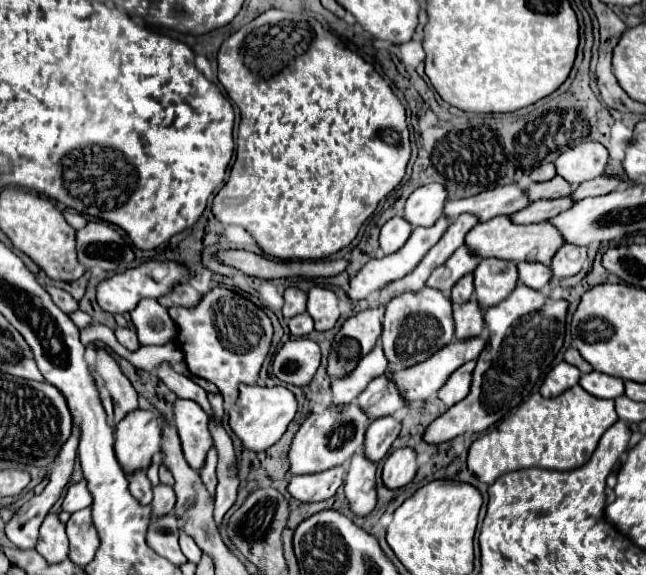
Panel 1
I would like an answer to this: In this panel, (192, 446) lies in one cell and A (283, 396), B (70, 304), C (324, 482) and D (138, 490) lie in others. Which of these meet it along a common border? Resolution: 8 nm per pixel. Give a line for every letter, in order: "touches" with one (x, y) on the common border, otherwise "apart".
A: apart
B: apart
C: apart
D: apart

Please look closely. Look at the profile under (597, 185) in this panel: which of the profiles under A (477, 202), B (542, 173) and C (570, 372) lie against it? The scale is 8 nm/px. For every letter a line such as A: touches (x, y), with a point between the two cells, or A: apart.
A: apart
B: apart
C: apart

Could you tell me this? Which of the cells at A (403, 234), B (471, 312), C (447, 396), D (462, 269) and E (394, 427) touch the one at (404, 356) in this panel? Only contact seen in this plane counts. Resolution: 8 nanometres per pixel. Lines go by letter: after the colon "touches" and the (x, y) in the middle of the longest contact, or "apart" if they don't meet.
A: apart
B: touches (453, 322)
C: apart
D: touches (438, 290)
E: apart

